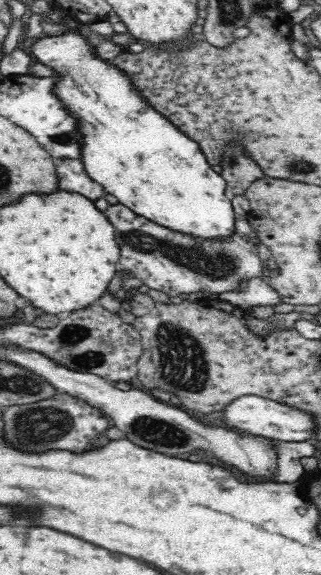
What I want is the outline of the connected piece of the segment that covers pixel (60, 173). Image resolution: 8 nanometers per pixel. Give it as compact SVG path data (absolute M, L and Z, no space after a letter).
M63 157L63 159L57 159L57 177L59 177L59 183L57 187L59 189L65 189L65 191L77 191L89 199L97 199L103 191L103 187L99 187L99 183L95 183L93 179L89 179L89 175L85 173L83 165L79 159L69 159L69 157Z

